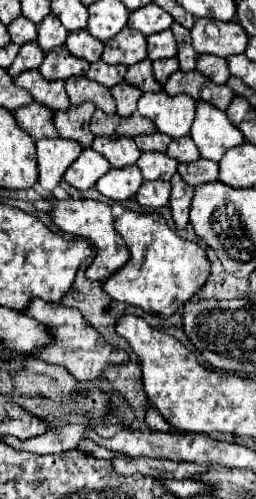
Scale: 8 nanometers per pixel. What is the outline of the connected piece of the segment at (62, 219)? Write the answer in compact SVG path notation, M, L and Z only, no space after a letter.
M66 198L66 200L54 200L54 206L50 210L50 216L54 220L54 224L74 236L92 240L96 244L96 258L94 262L88 266L86 276L90 280L100 280L104 282L108 276L112 276L120 266L124 266L124 262L130 258L128 248L118 240L118 234L114 230L114 218L110 212L110 206L98 200L74 200L74 198Z

